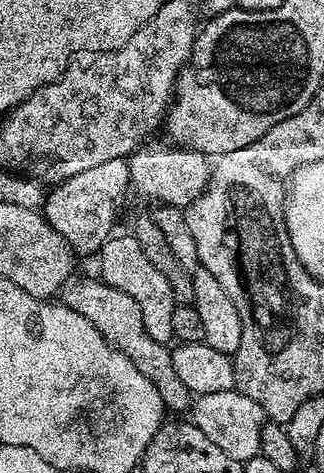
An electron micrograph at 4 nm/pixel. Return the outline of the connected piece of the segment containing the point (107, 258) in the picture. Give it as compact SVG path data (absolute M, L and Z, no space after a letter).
M113 233L112 237L107 238L102 244L98 255L99 277L107 286L118 288L118 292L127 292L138 303L138 309L142 312L142 324L146 326L146 333L150 336L150 340L171 343L173 336L170 327L172 327L174 308L178 304L174 300L174 292L166 276L162 276L162 272L158 272L154 264L150 264L146 252L142 252L142 244L138 244L135 233L120 233Z

